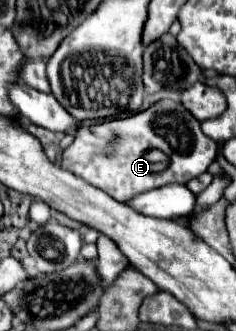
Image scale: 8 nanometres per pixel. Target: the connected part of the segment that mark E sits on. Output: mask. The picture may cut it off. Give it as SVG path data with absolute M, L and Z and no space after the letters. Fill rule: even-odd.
M161 99L145 111L119 119L115 135L127 147L99 147L99 123L81 127L75 141L63 151L61 167L107 191L117 201L127 201L141 191L167 183L187 183L205 173L217 153L213 139L201 131L201 121L193 119L193 115L173 99Z

